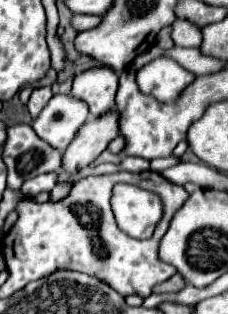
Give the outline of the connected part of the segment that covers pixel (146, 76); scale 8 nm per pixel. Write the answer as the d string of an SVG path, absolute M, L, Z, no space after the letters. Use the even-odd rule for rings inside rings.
M157 56L137 72L139 90L157 98L159 102L175 100L181 94L181 90L189 86L193 80L195 76L169 56Z

